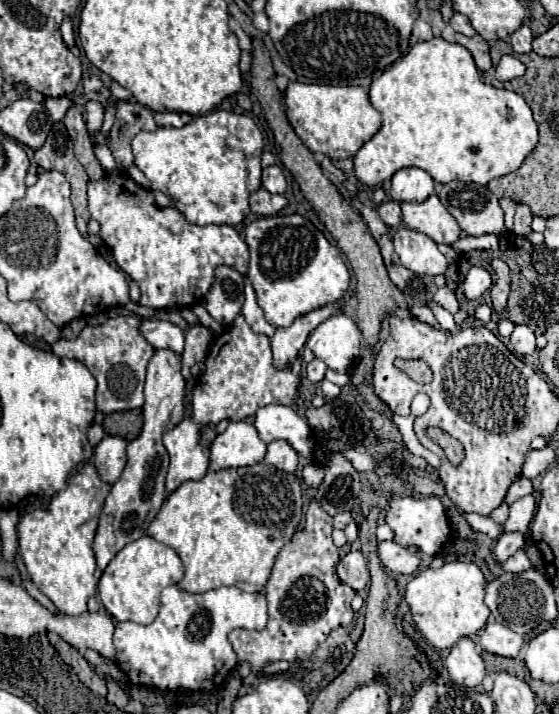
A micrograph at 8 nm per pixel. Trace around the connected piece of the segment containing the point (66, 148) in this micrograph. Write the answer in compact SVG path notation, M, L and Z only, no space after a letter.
M62 122L54 124L54 128L50 130L46 138L46 144L36 150L34 160L44 170L60 170L66 176L66 180L72 186L72 204L76 210L76 224L80 232L86 236L88 220L90 220L90 214L86 208L88 176L86 176L84 166L80 166L80 162L74 158L74 152L72 152L72 146L68 142L68 134Z

